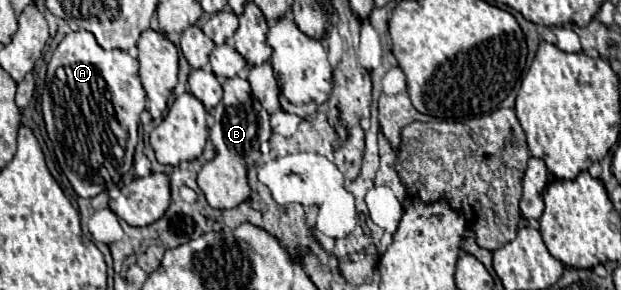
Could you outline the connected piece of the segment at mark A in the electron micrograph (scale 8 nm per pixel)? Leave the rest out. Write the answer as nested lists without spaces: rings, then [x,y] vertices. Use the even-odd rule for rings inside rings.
[[[85,30],[67,34],[51,56],[47,68],[47,86],[41,96],[43,118],[55,156],[81,198],[93,198],[115,186],[133,166],[133,154],[139,142],[139,114],[145,110],[145,90],[137,70],[139,64],[135,58],[121,50],[103,50],[93,34]]]

